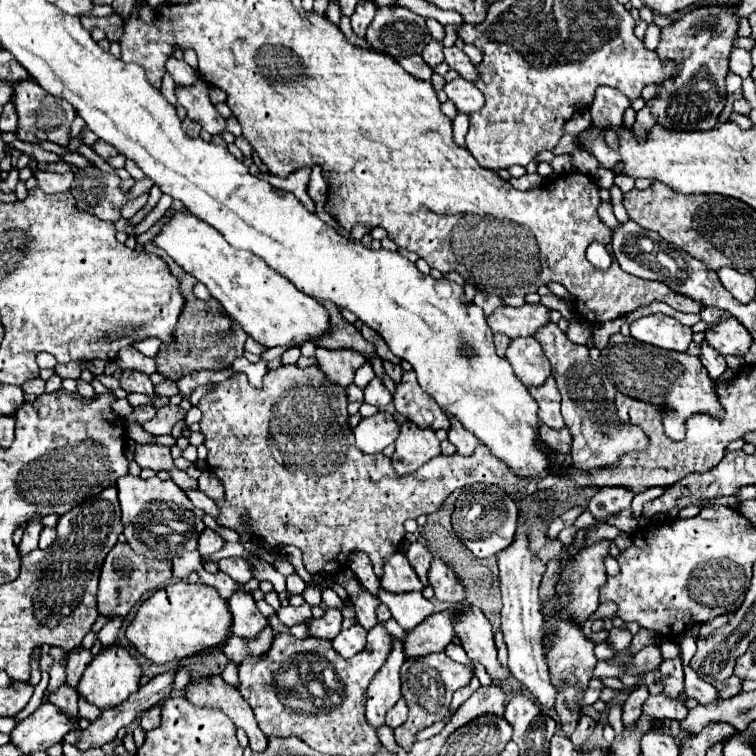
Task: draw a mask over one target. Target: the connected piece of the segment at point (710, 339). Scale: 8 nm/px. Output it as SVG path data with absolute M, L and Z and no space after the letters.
M728 316L706 330L706 342L712 348L716 348L722 356L728 354L744 356L750 350L750 344L754 340L750 332L734 316Z

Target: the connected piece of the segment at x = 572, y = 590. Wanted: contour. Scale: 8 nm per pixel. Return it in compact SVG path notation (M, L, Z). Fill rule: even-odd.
M604 538L604 540L598 540L590 546L586 546L584 550L580 550L580 554L576 554L574 564L560 576L560 586L556 588L556 592L570 594L570 604L562 610L564 618L572 618L582 624L598 608L598 590L600 590L600 586L606 584L606 578L608 578L606 568L604 568L604 558L608 556L608 550L612 544L614 544L614 540Z

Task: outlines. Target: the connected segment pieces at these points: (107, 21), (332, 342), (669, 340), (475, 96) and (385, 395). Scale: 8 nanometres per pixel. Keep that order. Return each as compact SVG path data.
M116 13L107 17L81 17L81 23L85 29L100 28L107 34L107 39L110 41L119 41L123 34L123 19Z
M324 300L322 304L324 304L324 306L328 308L328 312L330 312L332 326L330 326L330 336L328 336L328 340L326 340L326 338L318 338L318 340L316 340L316 346L324 346L324 348L330 348L330 350L338 350L338 348L340 348L340 350L342 350L342 348L346 348L346 350L356 350L356 352L364 354L366 358L376 354L376 350L372 348L372 344L368 344L368 340L364 340L364 338L360 336L360 332L356 330L356 326L344 320L344 316L342 316L340 310L336 308L336 304L326 302L326 300Z
M664 314L638 318L634 324L630 324L630 334L640 342L676 352L686 352L688 344L692 342L690 326L682 326L678 320Z
M456 78L456 80L448 82L444 90L460 112L472 114L484 106L484 94L476 88L474 82L468 82L464 78Z
M374 378L374 380L364 388L364 402L366 402L366 404L374 404L376 408L384 408L386 404L392 402L390 392L386 390L386 386L382 384L380 378Z

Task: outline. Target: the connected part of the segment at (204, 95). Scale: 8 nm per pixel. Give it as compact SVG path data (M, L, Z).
M196 80L192 86L176 84L176 88L174 88L178 104L186 108L188 118L202 124L202 128L206 132L220 134L226 130L226 124L224 124L224 118L214 110L208 90L210 90L210 86L204 80Z

